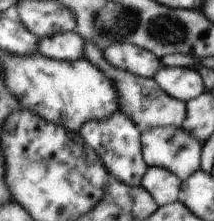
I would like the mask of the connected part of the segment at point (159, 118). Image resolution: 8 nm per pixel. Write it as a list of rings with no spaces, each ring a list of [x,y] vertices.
[[[83,40],[83,42],[83,58],[96,66],[96,69],[99,69],[104,77],[112,82],[118,94],[118,111],[122,112],[136,126],[140,134],[158,126],[180,128],[185,116],[185,102],[165,94],[152,78],[143,78],[112,67],[102,55],[102,51],[98,49],[96,43],[90,40]]]

